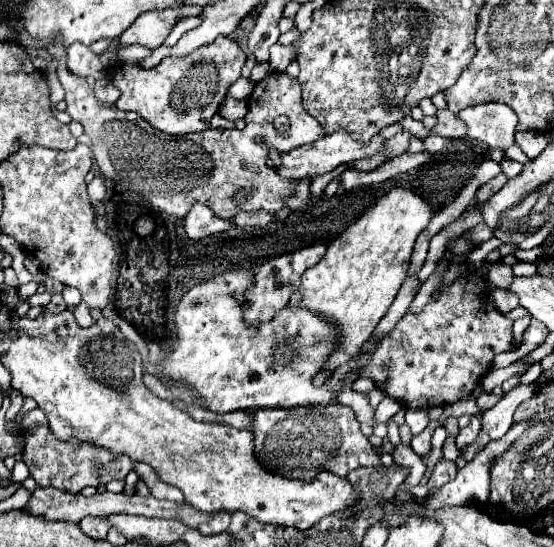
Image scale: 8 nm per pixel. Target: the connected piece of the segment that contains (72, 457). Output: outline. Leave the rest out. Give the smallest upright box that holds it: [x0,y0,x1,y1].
[23,425,137,493]

